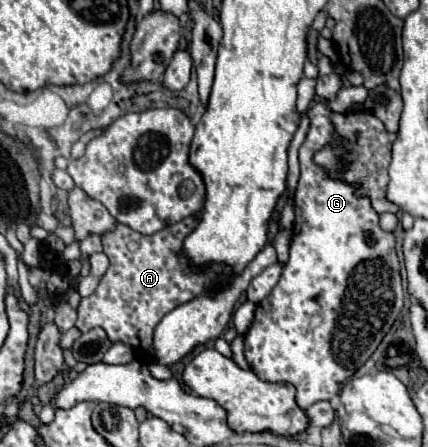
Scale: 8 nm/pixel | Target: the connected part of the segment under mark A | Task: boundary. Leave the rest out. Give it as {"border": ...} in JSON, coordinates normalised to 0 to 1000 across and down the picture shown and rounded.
{"border":[[[435,485],[360,526],[332,526],[280,499],[262,517],[248,517],[238,553],[257,579],[257,597],[238,615],[224,655],[187,673],[178,736],[210,740],[238,732],[262,767],[299,767],[327,799],[350,799],[355,740],[374,714],[416,682],[467,664],[481,642],[486,615],[444,606],[421,570],[425,535],[453,512],[453,499],[458,485]]]}

